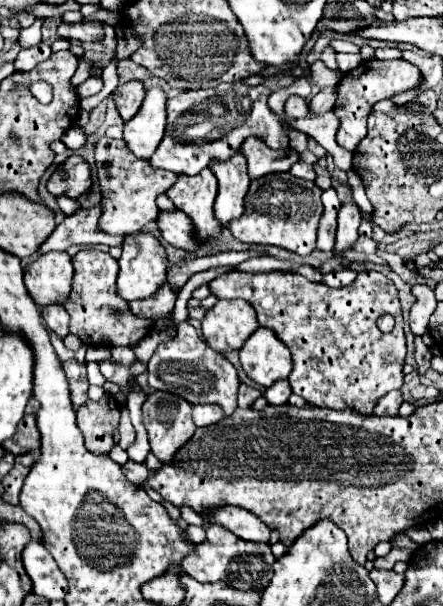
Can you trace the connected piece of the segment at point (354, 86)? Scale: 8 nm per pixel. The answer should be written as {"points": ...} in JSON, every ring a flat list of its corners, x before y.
{"points":[[404,59,375,60,374,64,370,60,369,63,361,63,354,71,346,73,338,83,338,99,334,105,338,117,342,119,342,129,338,131,338,145,348,151,354,151,356,145,366,137,366,119,372,113,372,107,382,99,394,97,396,93,416,89,420,81,422,81,420,69,416,69]]}

